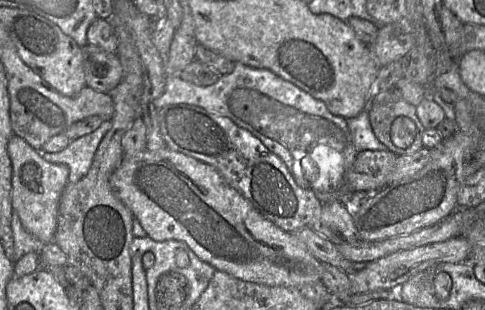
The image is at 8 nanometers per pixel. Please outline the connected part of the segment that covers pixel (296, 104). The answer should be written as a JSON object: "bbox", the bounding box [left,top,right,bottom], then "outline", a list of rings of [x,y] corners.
{"bbox":[153,62,358,207],"outline":[[[235,62],[234,69],[231,73],[220,76],[214,84],[210,86],[206,86],[206,87],[196,86],[194,84],[188,83],[182,80],[179,74],[167,74],[165,89],[163,93],[157,99],[153,101],[153,106],[155,110],[159,110],[165,106],[177,105],[177,104],[187,104],[187,105],[197,106],[197,107],[203,108],[204,110],[210,113],[216,114],[218,116],[224,116],[231,119],[236,125],[248,130],[251,134],[257,137],[272,153],[279,156],[281,160],[286,164],[292,176],[293,176],[293,164],[294,162],[299,161],[300,165],[302,166],[303,177],[305,180],[307,180],[310,183],[310,187],[304,188],[304,189],[312,190],[318,196],[318,198],[321,200],[322,203],[328,202],[333,199],[338,199],[343,201],[346,205],[350,205],[351,207],[351,196],[354,195],[355,193],[349,192],[346,189],[345,178],[346,178],[346,174],[348,173],[348,171],[350,170],[350,168],[352,167],[355,161],[358,151],[354,145],[352,134],[349,131],[347,121],[343,117],[333,115],[327,109],[323,101],[315,99],[310,94],[303,91],[302,89],[300,89],[293,83],[282,79],[281,77],[279,77],[278,75],[276,75],[275,73],[273,73],[272,71],[268,69],[252,68],[240,62]]]}

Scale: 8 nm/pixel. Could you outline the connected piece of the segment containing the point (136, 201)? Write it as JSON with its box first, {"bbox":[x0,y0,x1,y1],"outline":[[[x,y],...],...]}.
{"bbox":[110,146,322,288],"outline":[[[167,146],[157,151],[146,149],[132,156],[124,154],[110,177],[110,185],[148,237],[158,242],[185,242],[202,261],[215,270],[267,286],[300,288],[321,280],[322,262],[309,252],[295,233],[286,232],[265,218],[249,200],[226,183],[215,167],[207,163]]]}

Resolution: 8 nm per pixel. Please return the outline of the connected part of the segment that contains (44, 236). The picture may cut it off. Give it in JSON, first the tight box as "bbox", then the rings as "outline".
{"bbox":[7,134,69,242],"outline":[[[15,134],[10,138],[7,151],[12,164],[13,210],[17,212],[24,228],[41,242],[54,241],[57,230],[58,205],[68,184],[69,168],[64,164],[53,164],[42,157],[42,152],[30,146]]]}

